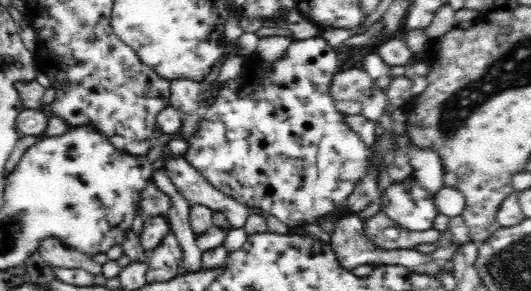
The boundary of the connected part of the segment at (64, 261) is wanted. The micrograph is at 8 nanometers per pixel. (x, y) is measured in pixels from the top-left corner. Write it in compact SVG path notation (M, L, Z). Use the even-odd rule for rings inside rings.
M45 238L39 244L41 257L49 267L61 269L81 269L93 275L102 273L102 266L93 261L93 257L64 244L57 238Z

